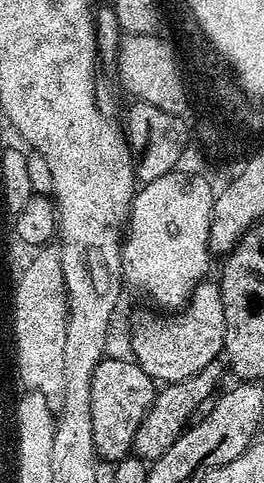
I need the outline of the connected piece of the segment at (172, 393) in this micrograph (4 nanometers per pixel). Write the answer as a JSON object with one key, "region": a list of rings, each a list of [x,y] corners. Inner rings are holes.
{"region":[[[214,360],[205,369],[198,371],[198,375],[190,375],[190,379],[167,382],[157,392],[155,399],[152,400],[150,411],[138,427],[136,438],[132,444],[135,456],[151,463],[162,455],[166,455],[166,451],[170,451],[170,447],[174,447],[180,434],[188,428],[194,411],[197,410],[197,406],[200,406],[202,399],[217,392],[216,384],[219,383],[223,373],[226,373],[225,366],[219,360]]]}

